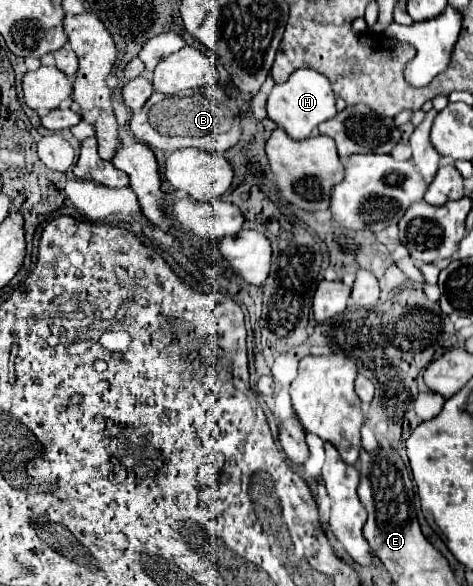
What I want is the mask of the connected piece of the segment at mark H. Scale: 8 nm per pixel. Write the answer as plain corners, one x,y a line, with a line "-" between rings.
304,67
294,71
286,83
274,85
268,97
268,117
276,125
284,127
284,131
298,141
314,135
318,125
328,121
334,115
336,115
336,93
332,91
328,77
324,77
322,73
316,73
314,69

